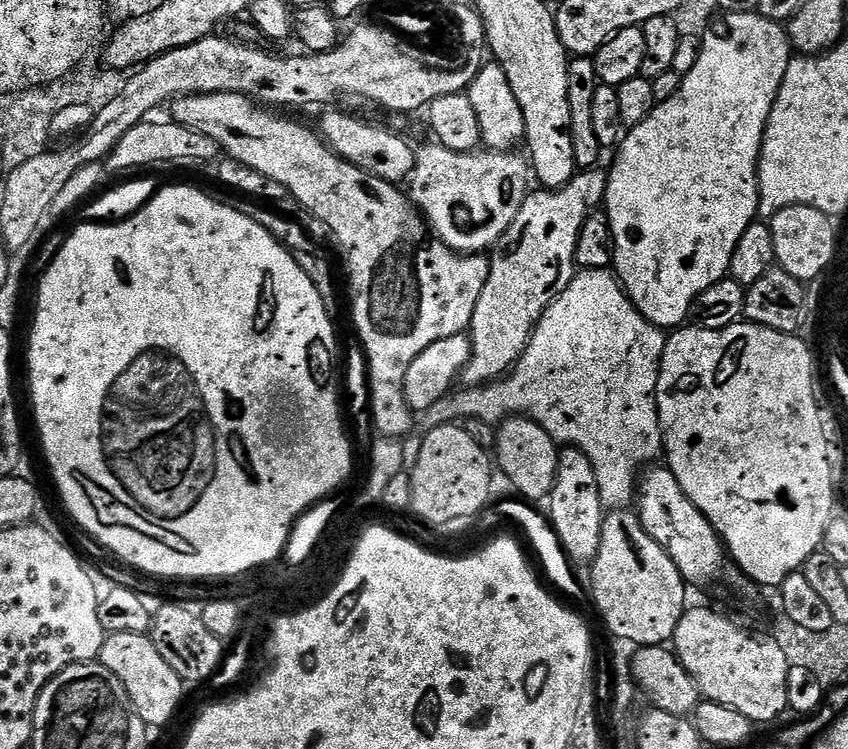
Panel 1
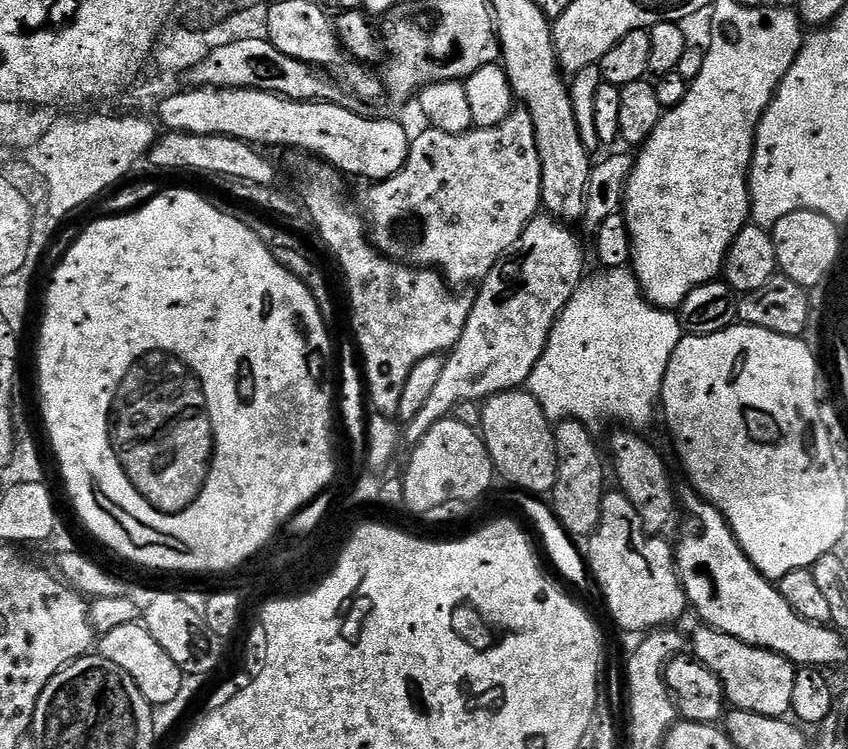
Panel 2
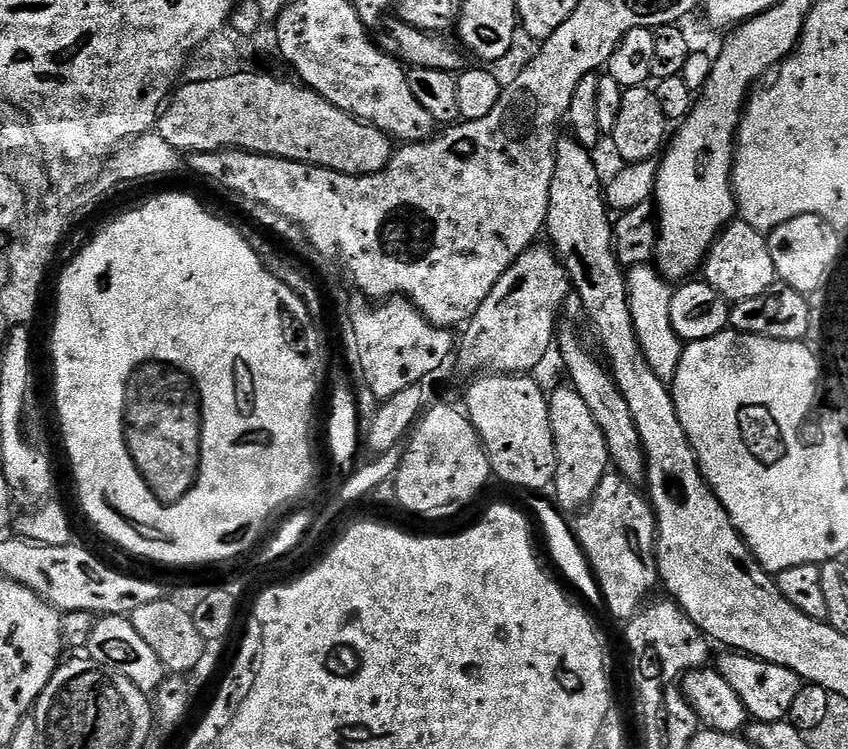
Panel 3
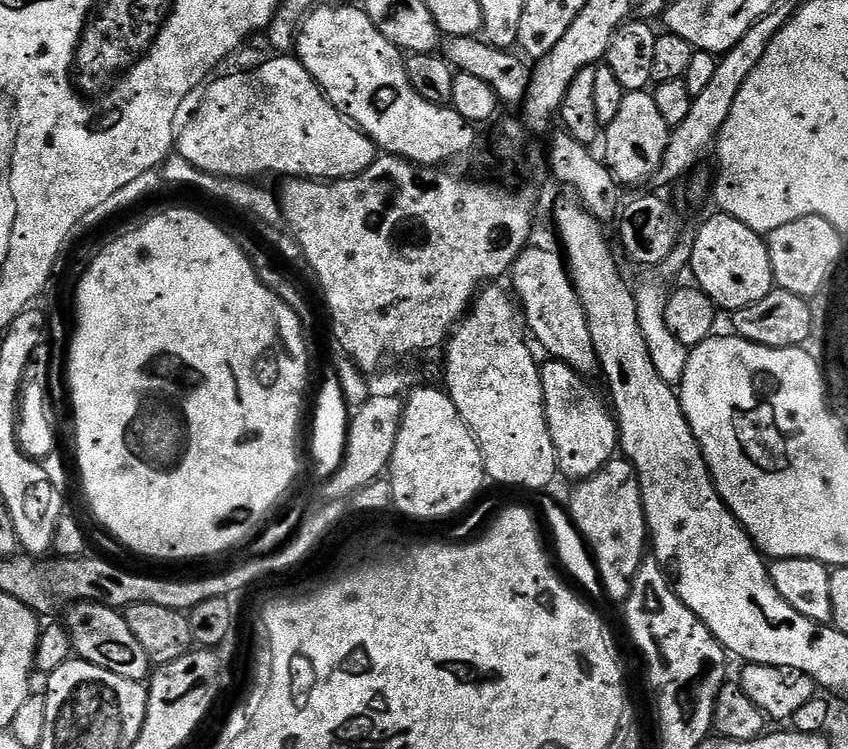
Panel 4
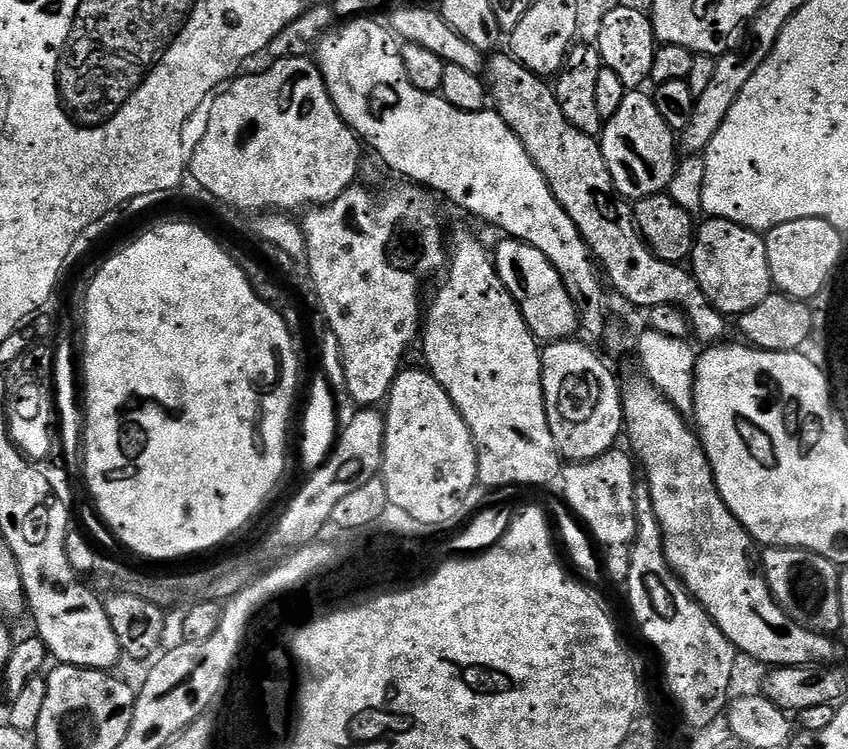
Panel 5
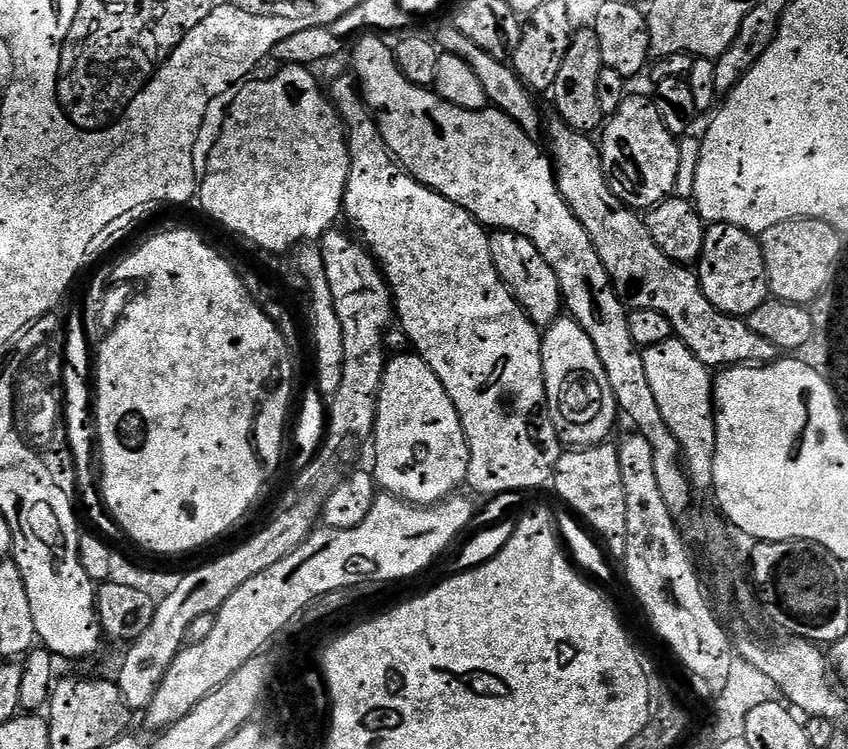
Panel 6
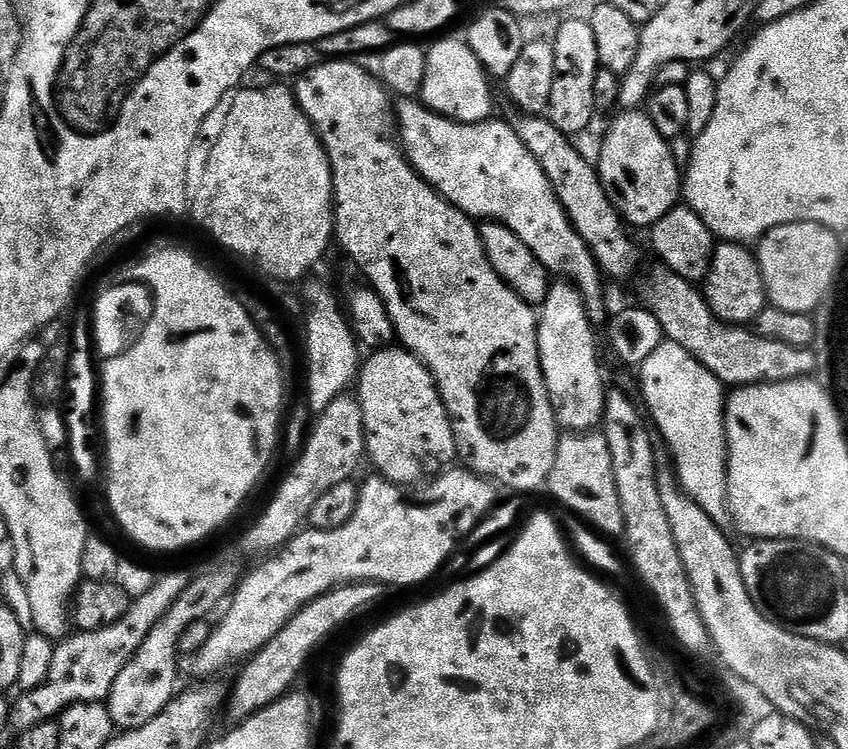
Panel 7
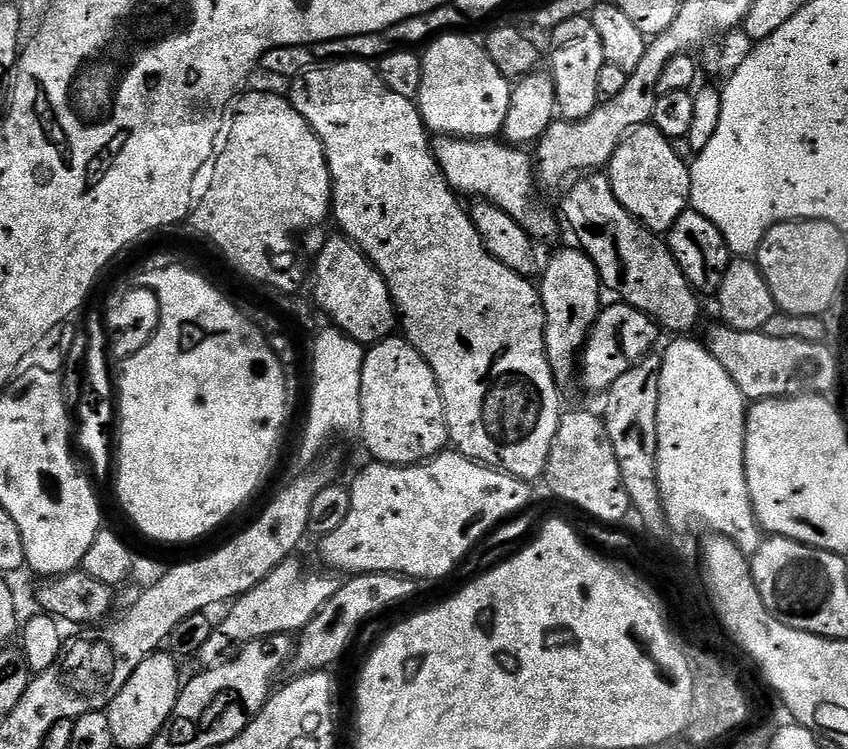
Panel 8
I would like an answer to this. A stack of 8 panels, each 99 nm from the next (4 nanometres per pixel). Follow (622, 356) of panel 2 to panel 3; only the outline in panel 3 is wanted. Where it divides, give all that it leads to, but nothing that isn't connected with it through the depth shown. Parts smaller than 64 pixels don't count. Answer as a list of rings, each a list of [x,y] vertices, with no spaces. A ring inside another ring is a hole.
[[[647,264],[627,269],[626,279],[630,314],[634,318],[638,342],[642,346],[646,362],[650,362],[654,374],[662,378],[671,378],[678,370],[678,362],[684,353],[684,344],[678,338],[674,326],[670,326],[673,285],[665,280],[659,271],[650,270]]]

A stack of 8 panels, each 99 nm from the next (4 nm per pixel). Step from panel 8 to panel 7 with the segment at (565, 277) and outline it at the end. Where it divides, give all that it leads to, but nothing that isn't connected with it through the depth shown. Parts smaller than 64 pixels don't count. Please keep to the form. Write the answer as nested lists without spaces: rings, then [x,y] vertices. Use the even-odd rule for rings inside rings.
[[[556,282],[548,289],[542,307],[538,312],[538,350],[544,381],[550,394],[550,402],[554,406],[557,425],[572,434],[583,434],[595,429],[604,419],[604,376],[600,373],[600,356],[596,353],[596,336],[594,325],[588,316],[588,307],[584,305],[584,297],[571,282]]]

